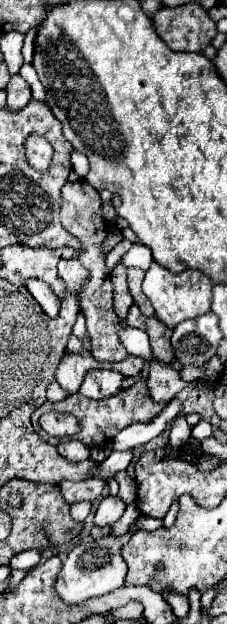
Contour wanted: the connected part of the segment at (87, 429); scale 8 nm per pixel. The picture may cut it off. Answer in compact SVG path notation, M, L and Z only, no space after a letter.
M138 380L134 382L130 388L126 390L120 390L118 394L110 396L110 398L102 398L102 400L90 400L90 398L84 398L84 396L78 396L78 394L72 394L68 396L64 402L56 402L50 406L50 402L46 402L44 406L40 406L34 414L32 414L32 424L34 424L34 430L48 442L48 434L40 428L38 420L44 412L48 410L60 410L60 412L68 412L72 416L78 418L80 422L80 432L74 436L78 438L80 442L84 442L88 448L102 448L102 446L108 446L112 436L116 436L120 430L124 430L126 426L134 424L134 422L150 422L152 418L156 418L164 406L162 404L152 404L152 400L148 400L148 390L144 388L144 380Z

